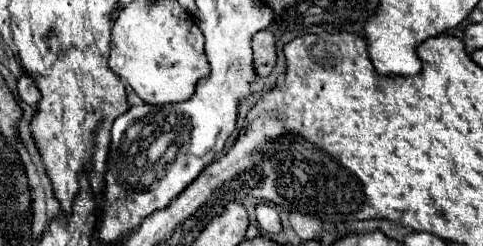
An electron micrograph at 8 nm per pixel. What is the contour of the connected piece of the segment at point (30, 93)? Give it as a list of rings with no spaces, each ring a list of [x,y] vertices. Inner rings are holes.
[[[25,74],[25,76],[19,78],[17,88],[19,88],[19,96],[21,96],[21,100],[23,100],[25,104],[35,106],[35,104],[41,100],[41,98],[39,98],[39,96],[41,96],[41,94],[39,94],[39,88],[37,88],[35,80],[29,78],[29,74]]]

